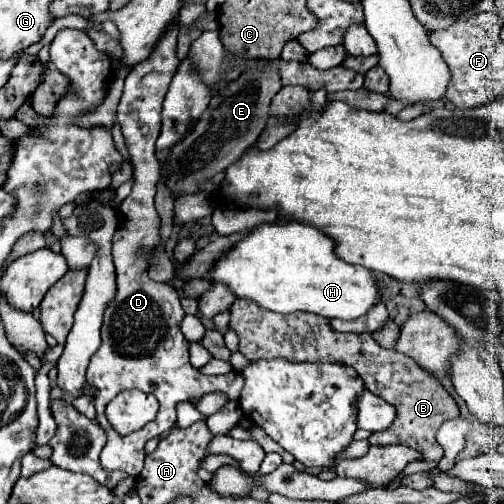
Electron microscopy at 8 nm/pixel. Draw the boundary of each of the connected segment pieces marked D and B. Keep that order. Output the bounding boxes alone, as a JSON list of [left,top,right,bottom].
[[86,25,244,477],[230,299,460,461]]

